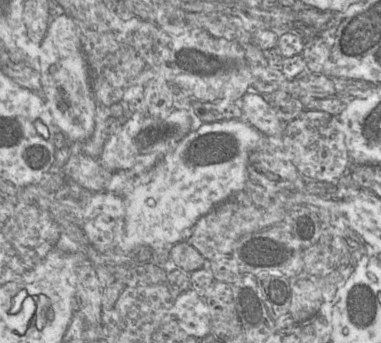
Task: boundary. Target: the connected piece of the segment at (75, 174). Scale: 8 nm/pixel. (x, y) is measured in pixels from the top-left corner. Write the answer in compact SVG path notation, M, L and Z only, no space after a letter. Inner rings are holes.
M85 153L72 154L62 170L84 188L92 192L104 191L105 179L96 158Z

